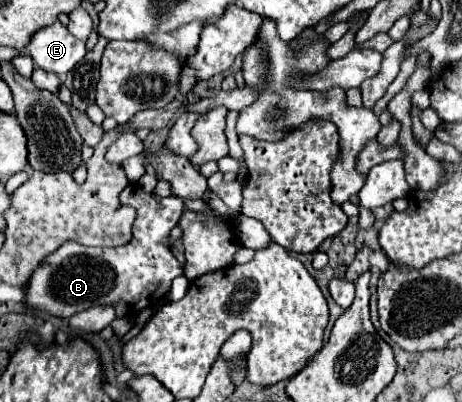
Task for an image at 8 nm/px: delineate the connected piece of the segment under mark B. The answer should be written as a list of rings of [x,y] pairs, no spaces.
[[[129,183],[119,195],[119,203],[137,211],[131,241],[121,247],[85,247],[75,241],[63,243],[53,255],[45,257],[29,277],[23,297],[27,307],[69,319],[89,307],[111,305],[117,317],[127,317],[155,305],[167,295],[171,281],[183,275],[183,265],[175,259],[169,245],[169,233],[185,211],[183,201],[145,193],[137,183]]]

